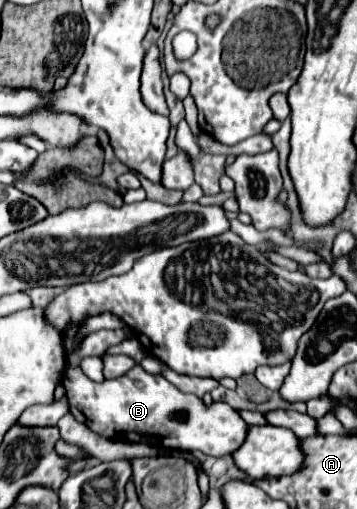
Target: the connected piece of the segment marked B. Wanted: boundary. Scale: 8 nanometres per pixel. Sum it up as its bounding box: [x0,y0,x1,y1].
[65,364,249,456]

